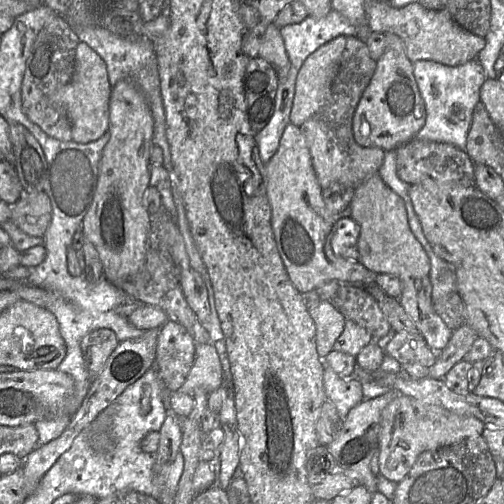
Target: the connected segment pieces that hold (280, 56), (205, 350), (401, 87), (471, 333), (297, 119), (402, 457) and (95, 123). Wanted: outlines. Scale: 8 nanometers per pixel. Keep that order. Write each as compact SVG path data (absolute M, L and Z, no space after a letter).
M270 23L266 28L259 57L268 61L275 68L278 79L285 79L291 64L280 29L274 23Z
M206 342L196 345L192 368L180 387L180 392L192 394L202 389L208 393L224 385L223 372L219 360L219 345Z
M393 33L385 36L388 46L377 60L376 70L356 107L352 130L355 141L363 147L395 151L417 135L425 124L426 112L403 41Z
M466 324L454 330L447 346L438 353L436 362L429 367L428 377L443 379L454 365L464 360L478 337L478 334Z
M338 36L330 40L310 54L304 61L296 78L290 123L300 127L328 102L331 95L332 82L339 69L342 53L345 49L346 38L345 36Z
M397 395L381 413L379 474L398 483L408 474L422 452L482 435L485 427L485 424L474 416L459 415L438 405Z
M79 41L72 79L51 97L52 105L62 108L71 123L72 141L86 144L98 140L107 132L110 94L111 85L105 62L92 48Z

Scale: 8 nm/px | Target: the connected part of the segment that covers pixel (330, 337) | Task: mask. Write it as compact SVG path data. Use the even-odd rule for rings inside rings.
M320 300L309 313L315 324L317 353L323 360L343 332L346 318L332 302L326 300Z

